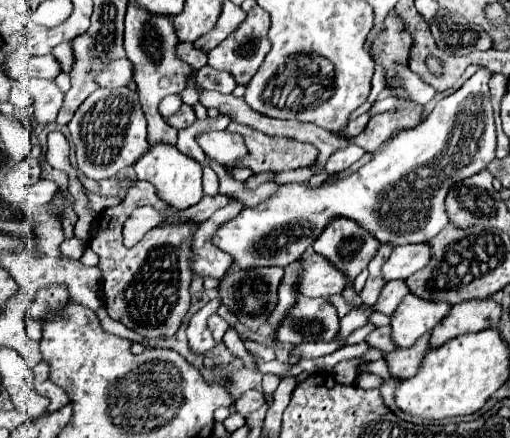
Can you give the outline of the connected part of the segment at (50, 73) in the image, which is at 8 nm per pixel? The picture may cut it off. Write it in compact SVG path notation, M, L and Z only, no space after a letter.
M42 55L32 59L32 75L34 77L44 77L44 79L54 79L60 73L60 65L52 55Z

